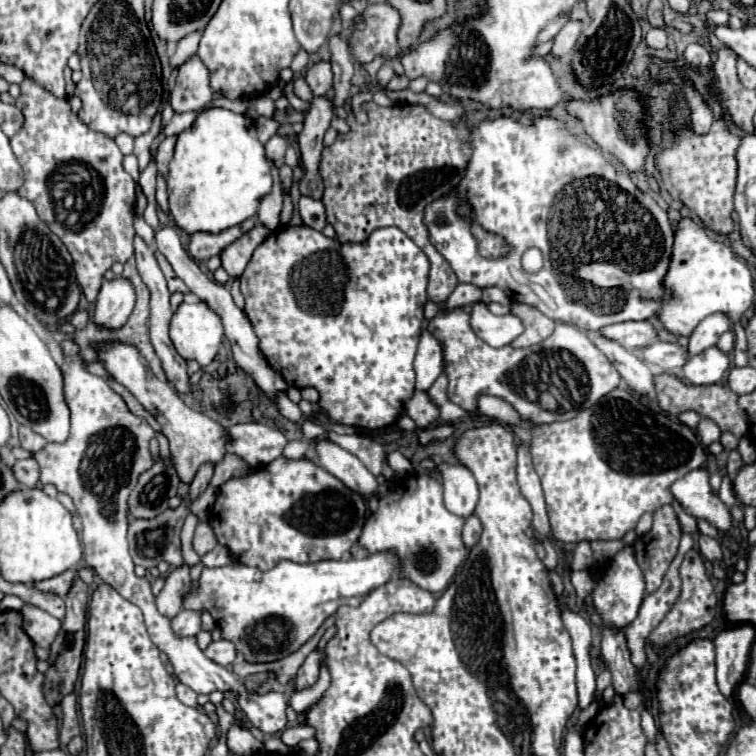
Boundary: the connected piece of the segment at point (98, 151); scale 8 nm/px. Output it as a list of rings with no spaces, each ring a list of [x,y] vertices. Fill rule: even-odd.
[[[25,79],[15,105],[25,115],[23,129],[11,137],[13,153],[25,173],[19,195],[35,205],[39,217],[65,243],[75,263],[77,281],[93,303],[103,273],[115,261],[125,263],[133,255],[135,181],[123,171],[117,143],[91,131],[71,109],[69,99],[53,97],[33,79]]]

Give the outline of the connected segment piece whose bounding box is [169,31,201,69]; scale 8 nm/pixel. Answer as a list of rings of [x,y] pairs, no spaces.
[[[197,31],[197,33],[191,33],[191,35],[187,35],[185,39],[181,39],[181,41],[177,43],[177,51],[175,51],[175,55],[169,59],[171,69],[181,67],[189,57],[193,57],[193,55],[197,53],[199,39],[201,39],[201,33]]]

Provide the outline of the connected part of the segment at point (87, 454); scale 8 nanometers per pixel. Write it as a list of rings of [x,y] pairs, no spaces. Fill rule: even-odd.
[[[65,341],[61,347],[65,355],[63,373],[65,399],[71,409],[71,435],[67,443],[47,443],[47,447],[37,451],[33,457],[41,467],[41,483],[55,485],[57,491],[67,493],[77,507],[83,525],[81,543],[85,563],[93,567],[107,585],[117,589],[121,597],[143,611],[145,625],[155,647],[163,651],[171,661],[181,661],[183,685],[191,687],[199,695],[209,695],[213,691],[233,691],[241,711],[247,715],[247,721],[253,723],[253,727],[267,735],[283,731],[289,723],[289,699],[285,697],[285,693],[249,693],[243,679],[203,655],[203,651],[197,647],[195,637],[179,639],[169,625],[171,621],[159,615],[149,581],[135,575],[135,565],[127,547],[127,497],[135,487],[137,477],[153,465],[149,441],[155,437],[155,431],[143,417],[129,413],[123,397],[117,395],[105,379],[91,375],[81,367],[79,347],[75,343]]]

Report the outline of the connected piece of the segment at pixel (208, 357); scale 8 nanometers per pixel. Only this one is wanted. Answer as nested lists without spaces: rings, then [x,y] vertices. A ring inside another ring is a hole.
[[[203,301],[181,303],[169,323],[169,335],[177,353],[187,361],[209,365],[223,341],[223,325]]]

